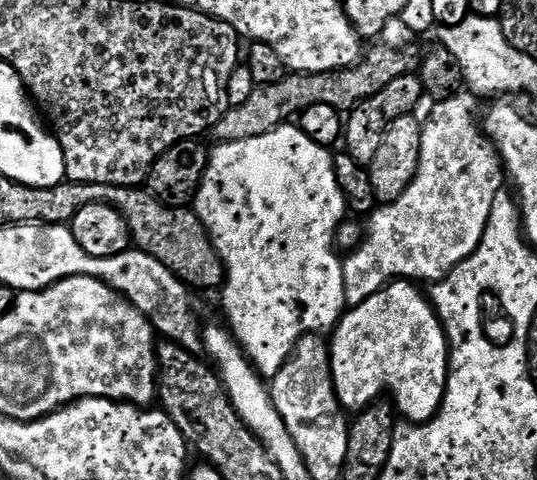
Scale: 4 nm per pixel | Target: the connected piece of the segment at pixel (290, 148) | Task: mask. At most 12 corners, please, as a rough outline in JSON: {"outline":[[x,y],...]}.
{"outline":[[211,149],[194,211],[261,377],[346,311],[333,153]]}

